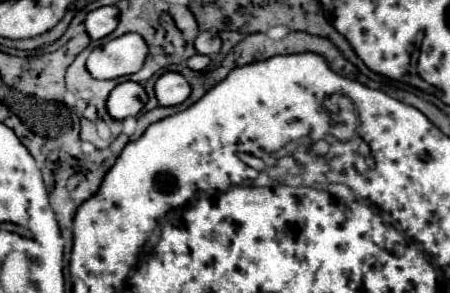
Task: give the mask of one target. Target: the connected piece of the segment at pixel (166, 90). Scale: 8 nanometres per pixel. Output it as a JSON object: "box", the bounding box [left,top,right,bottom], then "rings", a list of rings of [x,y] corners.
{"box":[154,72,190,106],"rings":[[[166,72],[156,80],[154,94],[160,106],[176,106],[190,96],[190,84],[182,74]]]}

